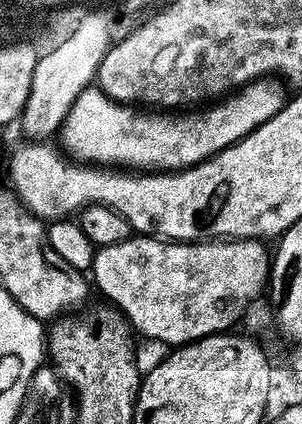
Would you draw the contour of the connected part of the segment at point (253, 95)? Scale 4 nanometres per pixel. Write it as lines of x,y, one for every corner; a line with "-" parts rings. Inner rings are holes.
266,77
248,83
239,91
205,106
201,115
149,113
144,109
133,109
113,102
99,86
89,85
74,100
59,129
59,146
73,160
84,165
131,169
136,173
183,171
238,142
255,127
277,115
286,99
280,96
279,89
272,83
275,82

